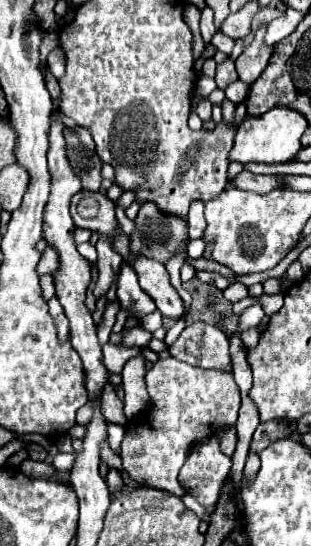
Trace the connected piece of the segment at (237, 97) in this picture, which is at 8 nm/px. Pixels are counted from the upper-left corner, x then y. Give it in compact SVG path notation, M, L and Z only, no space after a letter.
M233 81L233 83L229 83L229 87L225 89L227 99L229 99L229 101L233 101L235 105L237 105L239 101L243 101L243 99L247 97L247 93L249 93L249 87L247 87L247 85L243 85L241 81Z

